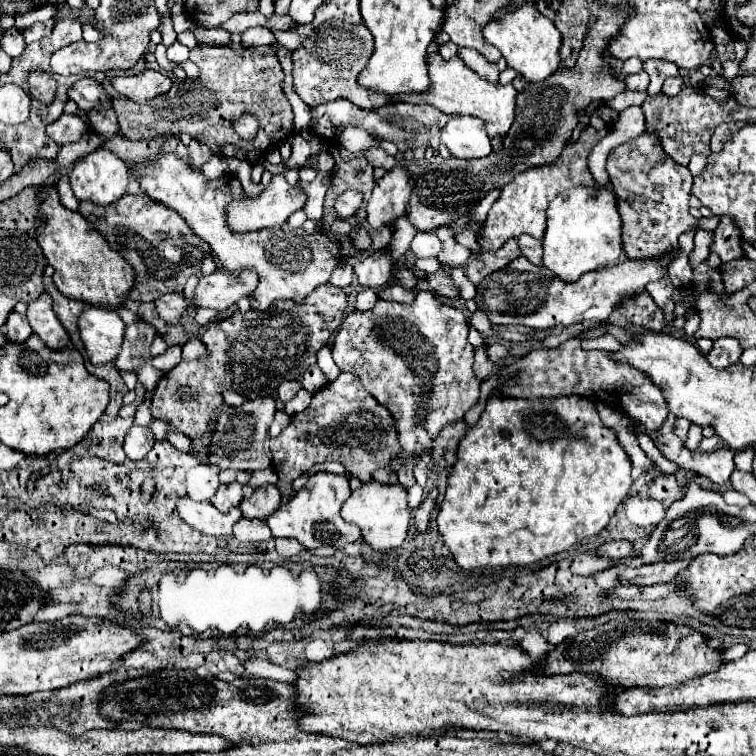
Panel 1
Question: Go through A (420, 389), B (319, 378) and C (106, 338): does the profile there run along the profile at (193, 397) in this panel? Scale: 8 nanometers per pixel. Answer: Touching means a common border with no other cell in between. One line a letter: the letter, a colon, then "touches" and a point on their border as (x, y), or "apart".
A: touches (339, 325)
B: touches (307, 369)
C: apart

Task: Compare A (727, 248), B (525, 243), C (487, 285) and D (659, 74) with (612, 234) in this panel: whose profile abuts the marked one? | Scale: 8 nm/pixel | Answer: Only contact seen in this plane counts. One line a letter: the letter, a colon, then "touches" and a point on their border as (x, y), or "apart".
A: apart
B: touches (542, 252)
C: touches (567, 280)
D: apart

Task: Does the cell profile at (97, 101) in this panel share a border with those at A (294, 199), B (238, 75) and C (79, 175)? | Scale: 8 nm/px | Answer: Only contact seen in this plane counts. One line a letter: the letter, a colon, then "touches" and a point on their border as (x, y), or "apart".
A: apart
B: touches (106, 94)
C: apart

